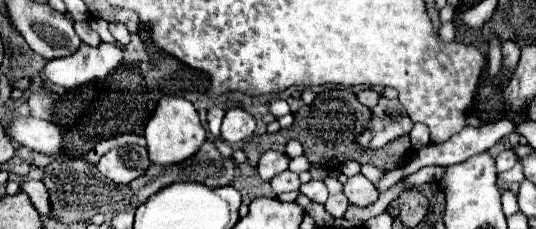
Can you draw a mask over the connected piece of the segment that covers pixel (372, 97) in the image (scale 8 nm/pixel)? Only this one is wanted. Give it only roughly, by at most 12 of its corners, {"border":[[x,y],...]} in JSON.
{"border":[[371,88],[357,92],[357,100],[367,108],[377,106],[379,96]]}

